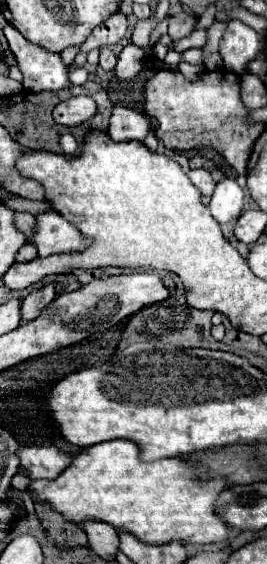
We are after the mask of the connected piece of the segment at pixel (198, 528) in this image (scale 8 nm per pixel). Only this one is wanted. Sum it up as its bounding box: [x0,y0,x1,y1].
[28,441,230,545]

